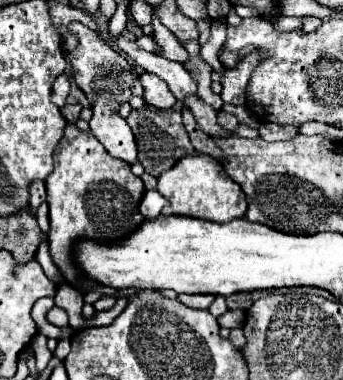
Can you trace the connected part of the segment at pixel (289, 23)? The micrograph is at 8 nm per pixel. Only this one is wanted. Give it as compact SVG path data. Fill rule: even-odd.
M282 16L278 22L274 22L274 28L276 28L276 30L282 30L282 32L298 30L298 28L302 28L302 18L288 18L288 16Z

